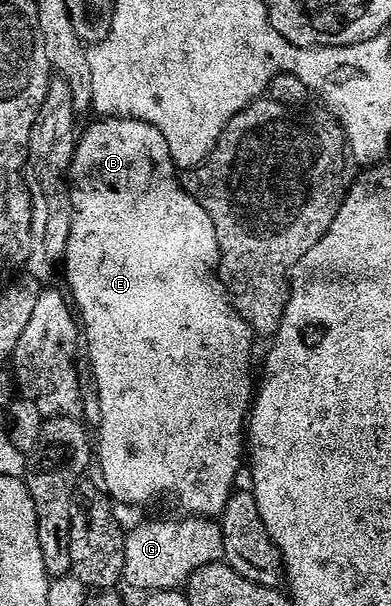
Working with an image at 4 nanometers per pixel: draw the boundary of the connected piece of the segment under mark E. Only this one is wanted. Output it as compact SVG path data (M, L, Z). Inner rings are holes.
M182 185L180 186L69 186L71 200L70 244L67 246L67 286L70 301L76 311L83 310L81 326L85 331L85 354L91 357L91 374L95 377L94 393L99 399L99 446L97 442L97 462L103 473L102 485L112 499L120 498L131 506L143 506L155 502L166 494L172 494L179 501L183 512L196 515L222 515L227 501L236 485L235 477L245 466L245 427L251 413L253 401L253 378L251 382L251 338L253 331L249 324L229 305L226 297L220 296L221 286L207 269L213 262L206 258L191 243L191 234L198 230L213 231L213 220L197 204ZM218 326L223 326L223 346L203 346L210 338L219 334Z

